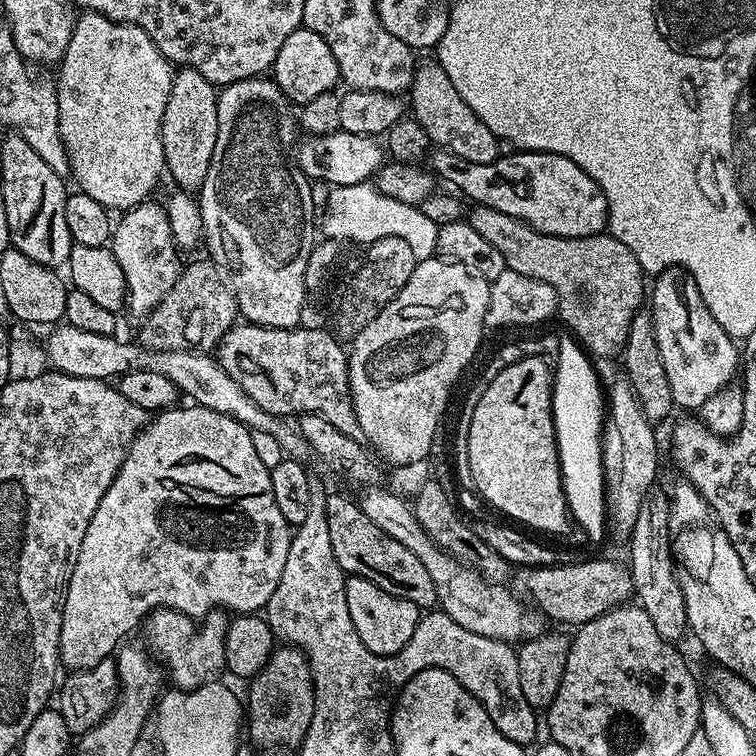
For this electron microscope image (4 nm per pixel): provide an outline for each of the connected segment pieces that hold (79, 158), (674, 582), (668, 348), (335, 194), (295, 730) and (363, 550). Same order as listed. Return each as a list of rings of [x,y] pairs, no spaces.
[[[81,11],[76,17],[70,42],[58,65],[60,77],[54,80],[58,102],[58,130],[68,151],[75,187],[102,202],[109,210],[127,210],[145,203],[165,175],[162,150],[162,114],[174,75],[173,65],[154,46],[150,34],[133,24],[120,24],[100,13]]]
[[[659,490],[649,492],[646,502],[642,502],[642,510],[638,510],[638,522],[630,537],[632,544],[632,586],[639,607],[650,614],[650,622],[654,622],[654,630],[662,634],[669,642],[680,642],[684,632],[689,631],[686,618],[686,598],[682,594],[682,586],[676,577],[676,566],[672,558],[672,539],[668,533],[670,526],[670,500]]]
[[[664,292],[654,307],[652,321],[656,327],[658,350],[662,354],[662,366],[666,366],[666,378],[670,378],[670,394],[677,409],[698,410],[718,390],[733,383],[742,364],[738,344],[722,330],[722,326],[705,308],[696,302],[693,308],[684,308],[688,300],[680,292]]]
[[[375,183],[355,184],[354,186],[338,186],[329,191],[328,205],[323,205],[322,215],[318,220],[318,232],[321,237],[327,238],[332,242],[341,242],[340,240],[353,240],[356,244],[367,246],[374,243],[375,240],[381,240],[389,236],[390,238],[402,238],[402,242],[410,245],[410,250],[414,250],[414,258],[419,262],[421,260],[433,259],[436,252],[436,239],[438,238],[437,224],[423,213],[420,206],[415,204],[403,204],[394,202],[394,198],[388,198],[376,189]]]
[[[291,646],[280,647],[273,651],[261,672],[251,677],[248,700],[246,696],[246,734],[253,745],[261,744],[265,750],[296,750],[306,738],[306,730],[312,728],[316,687],[304,653]]]
[[[328,496],[326,502],[326,523],[330,525],[330,543],[334,549],[334,558],[338,558],[338,566],[348,576],[366,578],[366,582],[374,582],[374,586],[382,586],[386,594],[394,594],[398,598],[406,598],[414,602],[421,610],[428,610],[436,604],[434,582],[418,557],[410,554],[402,542],[394,542],[386,530],[378,530],[370,518],[360,509],[359,503],[348,496]]]

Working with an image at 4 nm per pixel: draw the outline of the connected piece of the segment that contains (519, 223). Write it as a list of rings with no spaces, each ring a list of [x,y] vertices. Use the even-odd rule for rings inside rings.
[[[477,204],[467,213],[467,222],[490,242],[490,246],[498,249],[498,254],[502,254],[505,269],[509,272],[526,274],[530,278],[538,278],[550,286],[554,286],[556,291],[556,302],[558,305],[559,319],[564,319],[564,324],[569,333],[575,336],[577,341],[593,357],[596,356],[616,356],[619,357],[624,351],[626,340],[630,334],[630,324],[634,322],[634,314],[641,311],[644,300],[644,280],[646,273],[630,254],[618,238],[610,234],[598,236],[547,236],[538,230],[534,230],[523,220],[514,218],[510,214],[502,214],[502,210],[494,210],[485,204]]]

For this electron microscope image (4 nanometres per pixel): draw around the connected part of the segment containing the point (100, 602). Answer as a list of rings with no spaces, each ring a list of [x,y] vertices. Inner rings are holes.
[[[199,406],[188,407],[192,408],[169,408],[149,419],[134,443],[129,446],[114,482],[102,496],[102,501],[86,528],[86,538],[82,538],[82,550],[78,550],[78,562],[74,562],[74,570],[70,574],[70,582],[64,595],[60,627],[60,664],[68,667],[69,673],[85,672],[87,668],[98,666],[98,662],[109,659],[121,647],[123,636],[130,635],[139,624],[141,627],[148,613],[156,611],[157,608],[173,608],[175,612],[193,618],[203,618],[217,610],[227,610],[232,614],[256,614],[267,609],[274,590],[278,590],[282,569],[286,566],[286,554],[290,554],[293,529],[286,522],[286,518],[282,518],[278,502],[274,502],[270,469],[262,464],[257,451],[254,450],[252,432],[226,414],[218,414],[214,410]]]

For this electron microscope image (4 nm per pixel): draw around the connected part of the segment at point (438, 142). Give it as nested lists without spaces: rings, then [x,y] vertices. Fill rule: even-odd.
[[[439,62],[417,63],[410,89],[410,112],[437,149],[458,154],[458,158],[466,158],[466,162],[494,162],[502,155],[500,137],[492,133],[490,126],[486,126],[486,122],[482,122],[470,106],[466,106],[462,94],[454,90],[450,74],[442,70]]]

